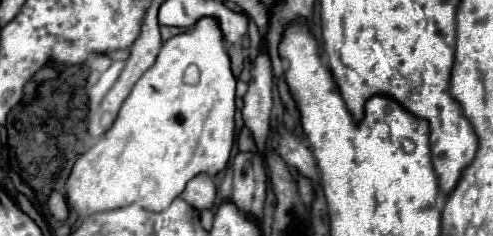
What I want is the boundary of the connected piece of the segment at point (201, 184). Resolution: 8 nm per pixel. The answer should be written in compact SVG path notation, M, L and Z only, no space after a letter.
M207 175L193 177L187 183L187 189L181 193L181 199L187 201L197 211L211 209L215 205L215 185L213 185L213 179L207 177Z

